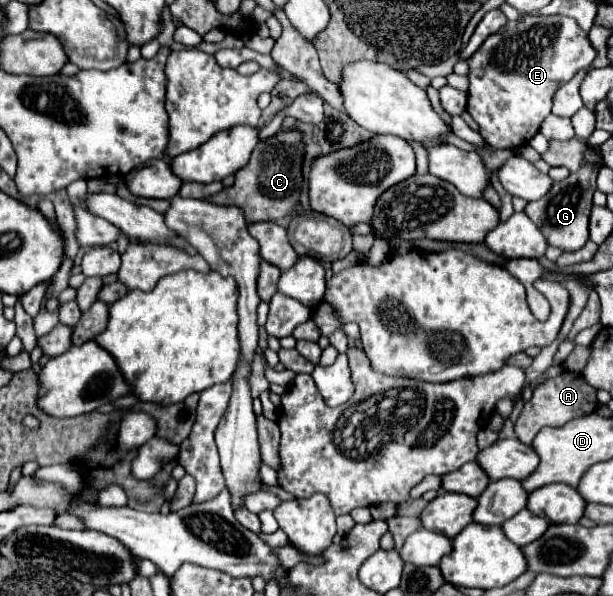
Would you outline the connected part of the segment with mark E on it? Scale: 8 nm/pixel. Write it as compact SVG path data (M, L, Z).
M524 16L516 26L508 26L494 36L492 42L484 42L476 54L468 58L470 64L470 90L468 112L480 124L482 138L494 148L516 148L528 144L538 132L542 120L550 114L552 96L558 86L566 84L580 68L590 66L596 56L596 48L590 44L588 34L568 16Z

